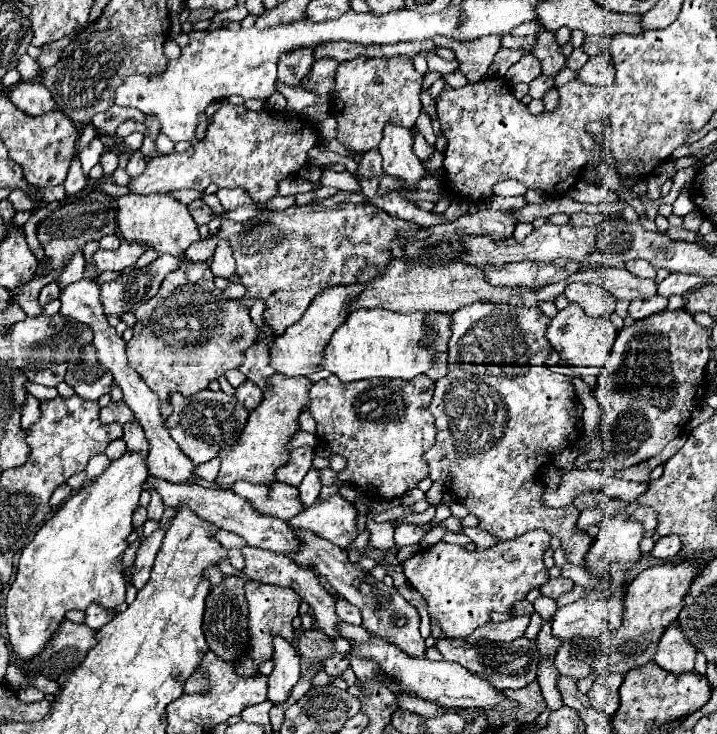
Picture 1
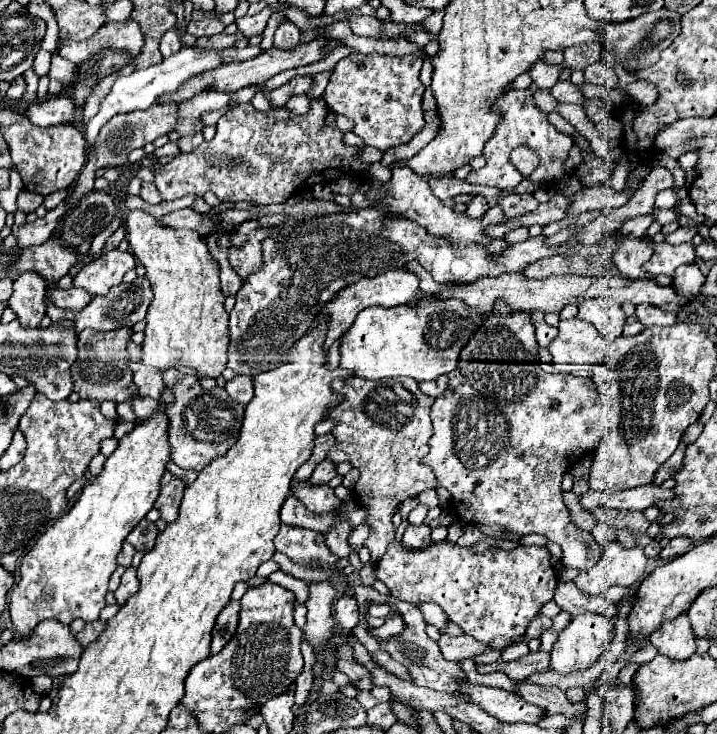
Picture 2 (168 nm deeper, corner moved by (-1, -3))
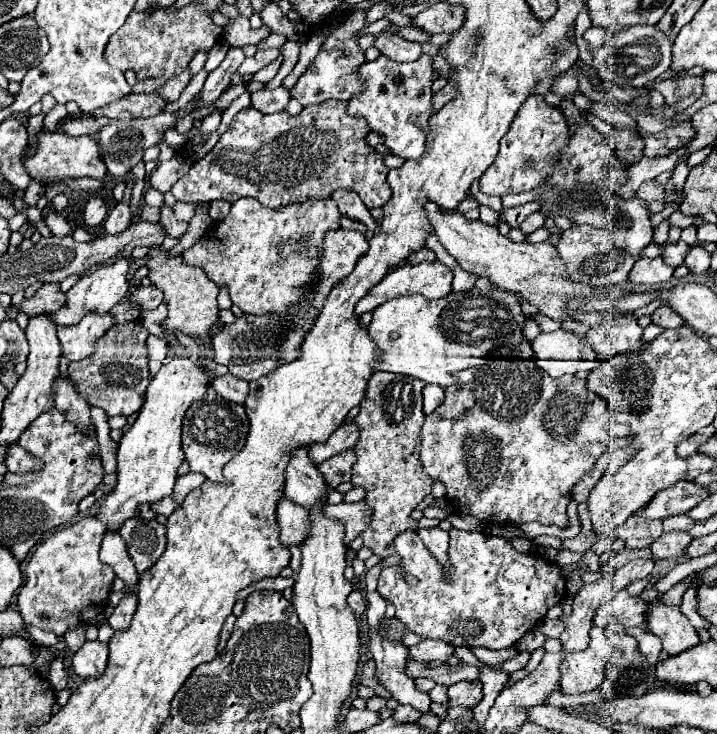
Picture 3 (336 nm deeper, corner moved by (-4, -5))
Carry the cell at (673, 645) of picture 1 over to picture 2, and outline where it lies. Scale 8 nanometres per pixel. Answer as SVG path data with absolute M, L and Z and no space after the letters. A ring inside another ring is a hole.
M681 614L679 618L661 624L647 640L659 650L659 654L675 660L687 660L695 652L695 636L687 614Z

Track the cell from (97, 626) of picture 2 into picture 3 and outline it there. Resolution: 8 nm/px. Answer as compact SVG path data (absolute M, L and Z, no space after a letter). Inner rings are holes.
M86 640L80 650L72 658L72 670L86 678L86 676L100 676L104 672L108 660L108 646L98 640Z

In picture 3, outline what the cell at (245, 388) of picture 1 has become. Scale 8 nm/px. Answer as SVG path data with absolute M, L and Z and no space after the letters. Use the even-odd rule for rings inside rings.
M232 374L216 376L216 380L212 382L212 386L216 388L216 392L220 396L224 396L224 400L232 400L236 404L244 404L246 394L248 394L248 382L236 378Z

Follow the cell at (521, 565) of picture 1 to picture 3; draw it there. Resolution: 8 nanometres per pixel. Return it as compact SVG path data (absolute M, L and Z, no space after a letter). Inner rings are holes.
M452 528L448 546L450 570L444 570L444 564L420 544L418 534L406 530L394 540L400 564L386 566L380 572L378 592L396 606L396 616L414 634L444 640L452 646L502 650L514 646L566 596L566 580L554 562L520 554L500 536ZM406 576L414 576L416 584L408 584Z

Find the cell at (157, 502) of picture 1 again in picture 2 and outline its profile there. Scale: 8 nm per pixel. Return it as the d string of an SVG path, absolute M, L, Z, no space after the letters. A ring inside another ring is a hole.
M165 472L163 488L161 488L161 494L155 502L155 508L161 512L161 518L167 524L173 522L175 518L179 518L179 506L181 506L183 490L185 490L185 482L181 478L177 478L175 474Z

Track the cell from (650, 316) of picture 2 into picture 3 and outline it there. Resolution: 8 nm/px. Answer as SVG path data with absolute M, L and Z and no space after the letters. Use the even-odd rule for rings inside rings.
M660 306L652 314L652 322L662 328L680 328L684 324L684 320L676 312L672 312L672 308L668 308L668 306Z

